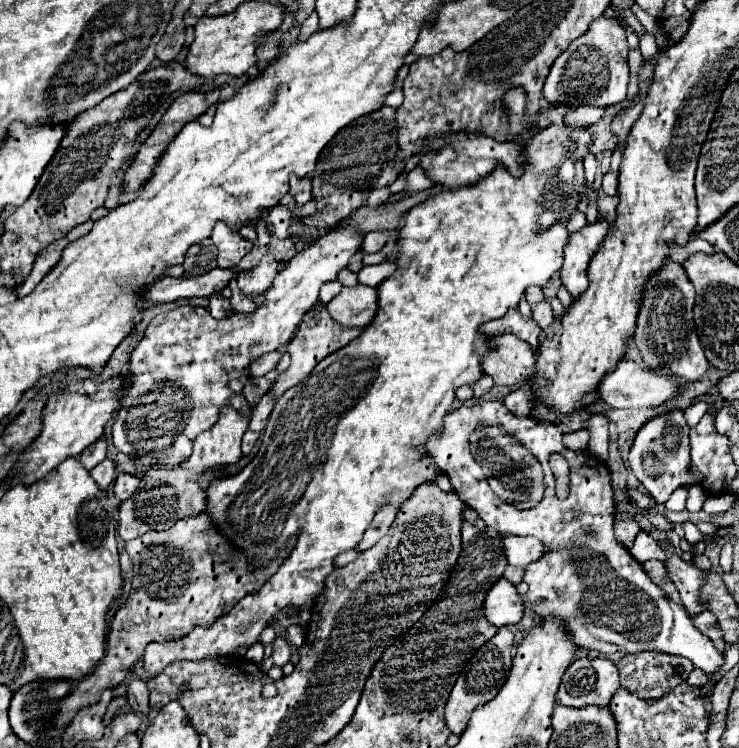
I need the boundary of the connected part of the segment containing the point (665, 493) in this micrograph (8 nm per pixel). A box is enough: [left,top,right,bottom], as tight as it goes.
[629,408,695,502]

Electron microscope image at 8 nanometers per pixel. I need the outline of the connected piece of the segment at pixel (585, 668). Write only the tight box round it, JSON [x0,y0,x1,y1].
[557,658,619,708]

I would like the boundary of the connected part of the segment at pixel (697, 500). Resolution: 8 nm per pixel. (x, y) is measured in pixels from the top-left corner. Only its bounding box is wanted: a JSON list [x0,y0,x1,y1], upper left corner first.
[687,486,707,512]

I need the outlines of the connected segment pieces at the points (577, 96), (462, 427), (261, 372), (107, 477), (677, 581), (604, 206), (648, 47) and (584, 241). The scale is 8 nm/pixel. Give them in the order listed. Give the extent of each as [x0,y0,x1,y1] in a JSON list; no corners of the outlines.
[[543,16,629,106],[429,400,723,672],[247,352,281,376],[91,458,115,488],[657,538,705,616],[597,190,619,226],[639,34,659,64],[561,220,609,298]]

